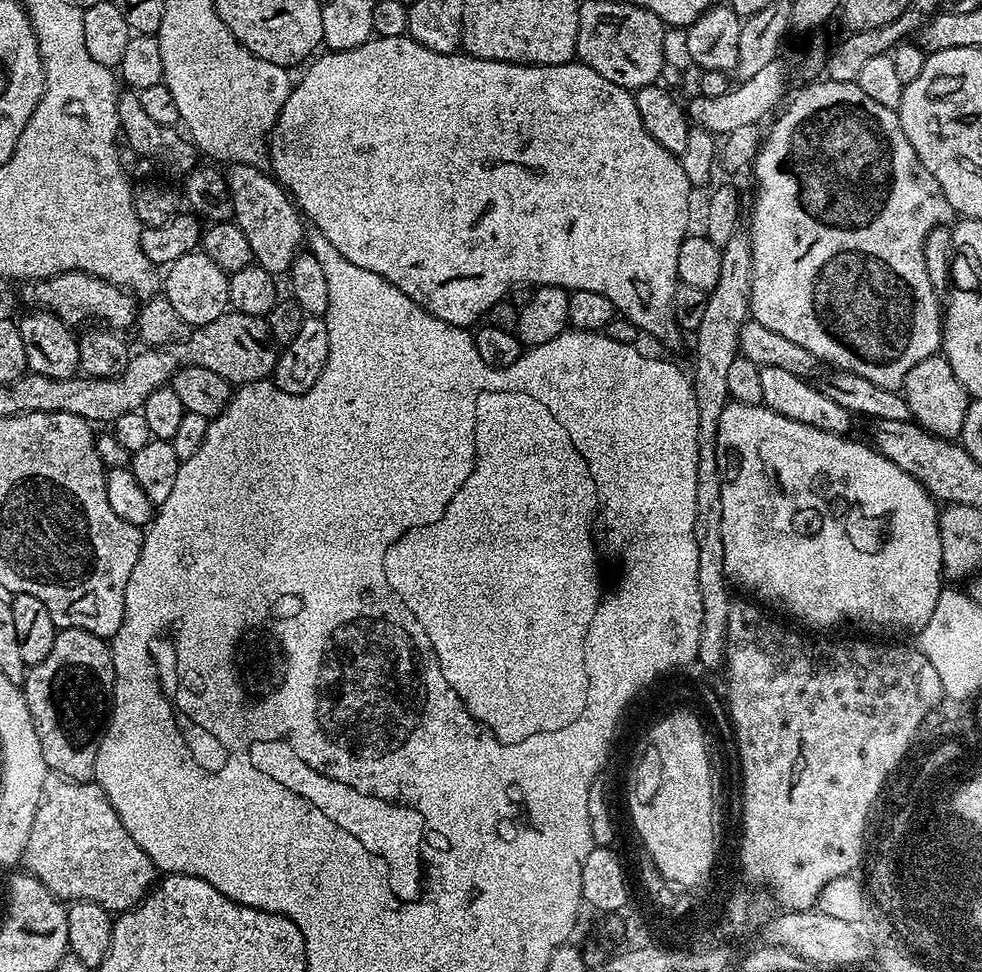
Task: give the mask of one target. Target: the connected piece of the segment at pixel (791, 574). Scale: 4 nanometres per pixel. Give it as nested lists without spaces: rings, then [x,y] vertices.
[[[727,404],[722,410],[722,416],[718,418],[716,430],[716,457],[722,490],[722,546],[726,553],[724,573],[733,585],[741,584],[746,591],[756,592],[757,601],[765,600],[760,602],[765,605],[773,604],[786,615],[793,616],[812,628],[836,628],[839,624],[853,624],[864,631],[861,633],[885,632],[888,635],[885,637],[888,638],[895,637],[892,636],[895,632],[919,633],[926,626],[926,622],[930,622],[930,614],[934,614],[934,606],[942,591],[940,580],[944,576],[944,563],[937,501],[928,495],[928,491],[914,477],[906,474],[906,470],[894,466],[894,462],[876,451],[875,447],[844,439],[848,438],[835,432],[806,426],[802,422],[794,422],[765,408],[763,404]]]

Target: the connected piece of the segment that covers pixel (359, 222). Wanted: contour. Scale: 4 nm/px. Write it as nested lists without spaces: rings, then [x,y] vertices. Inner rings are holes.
[[[407,34],[398,38],[373,38],[349,52],[328,50],[323,54],[325,56],[317,55],[307,65],[309,68],[305,70],[304,77],[300,81],[298,79],[295,81],[289,97],[286,98],[285,105],[282,106],[280,117],[278,117],[270,137],[270,168],[272,166],[271,171],[274,173],[275,179],[287,189],[296,207],[318,230],[322,230],[322,234],[326,234],[326,242],[330,242],[330,246],[335,246],[338,249],[338,254],[342,254],[342,258],[350,258],[350,262],[354,262],[354,266],[362,266],[362,270],[374,270],[374,274],[386,278],[386,282],[390,282],[394,286],[398,286],[398,290],[402,290],[402,294],[406,294],[414,302],[418,302],[418,306],[425,308],[432,316],[442,318],[442,322],[447,324],[457,324],[459,328],[475,325],[477,323],[475,320],[479,316],[481,319],[488,313],[490,306],[494,306],[494,302],[505,299],[516,285],[532,284],[567,288],[569,293],[578,290],[594,290],[594,294],[603,294],[605,298],[610,298],[610,302],[616,307],[617,313],[632,323],[641,333],[649,332],[654,339],[661,340],[664,344],[676,344],[682,339],[680,325],[676,323],[676,310],[672,303],[676,297],[676,285],[678,283],[678,246],[682,246],[685,236],[689,235],[690,232],[690,228],[688,228],[688,203],[692,200],[694,187],[687,180],[686,171],[683,170],[681,164],[681,157],[667,152],[662,146],[658,146],[658,142],[654,142],[654,138],[650,138],[646,126],[642,126],[642,118],[638,114],[635,95],[629,89],[610,82],[610,78],[602,78],[602,74],[598,74],[598,70],[579,62],[511,64],[501,60],[483,60],[477,56],[457,54],[456,52],[426,50],[426,46],[414,42],[411,36]]]

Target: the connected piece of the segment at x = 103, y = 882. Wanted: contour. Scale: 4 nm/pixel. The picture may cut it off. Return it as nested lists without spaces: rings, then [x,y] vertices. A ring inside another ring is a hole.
[[[49,771],[42,782],[40,805],[34,814],[34,826],[30,826],[30,842],[22,857],[22,864],[31,875],[40,879],[46,890],[54,893],[61,902],[93,900],[107,912],[119,914],[135,908],[158,880],[156,863],[130,838],[122,818],[110,806],[110,798],[101,790],[100,785],[87,780],[69,780]]]

